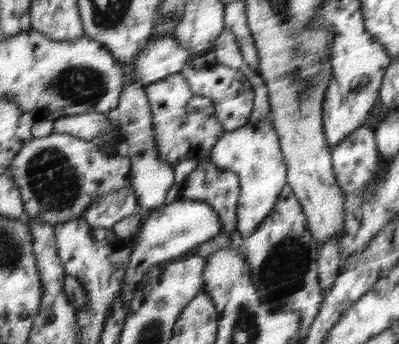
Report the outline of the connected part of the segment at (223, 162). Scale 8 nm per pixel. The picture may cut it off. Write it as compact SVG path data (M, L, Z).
M271 118L258 124L244 126L224 133L209 153L209 161L222 170L230 170L242 177L242 209L237 209L237 231L243 238L257 229L270 216L282 189L288 184L288 165L284 160L281 140Z

